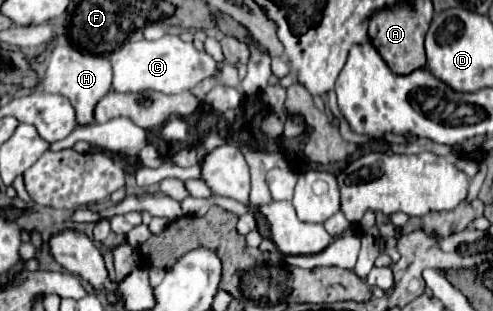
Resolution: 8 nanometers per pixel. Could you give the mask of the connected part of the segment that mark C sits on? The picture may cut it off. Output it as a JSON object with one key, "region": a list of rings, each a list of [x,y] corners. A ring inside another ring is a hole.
{"region":[[[165,34],[159,40],[139,40],[125,42],[121,50],[111,54],[113,66],[113,90],[115,92],[145,92],[157,90],[163,94],[179,94],[183,90],[191,90],[197,82],[217,72],[217,62],[207,54],[195,50],[193,44],[183,42],[175,34]]]}

